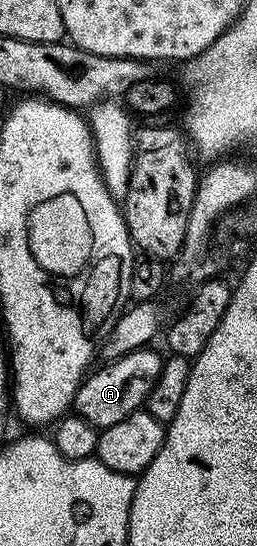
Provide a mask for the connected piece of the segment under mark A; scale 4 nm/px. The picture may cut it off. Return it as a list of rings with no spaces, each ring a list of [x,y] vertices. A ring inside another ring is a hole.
[[[150,347],[139,348],[123,358],[104,363],[101,369],[94,369],[86,378],[82,380],[80,387],[73,399],[72,411],[76,415],[83,417],[87,422],[91,422],[98,430],[107,426],[115,426],[115,422],[123,422],[133,412],[140,412],[145,408],[145,399],[150,394],[159,374],[162,372],[164,359],[160,357]]]

